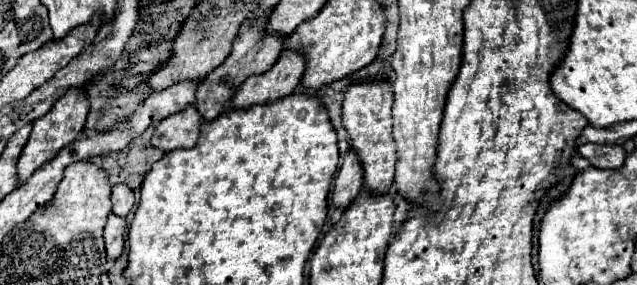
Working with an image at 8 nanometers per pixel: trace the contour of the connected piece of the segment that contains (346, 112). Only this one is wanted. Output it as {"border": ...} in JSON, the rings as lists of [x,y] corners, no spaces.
{"border":[[[367,80],[353,84],[343,100],[343,124],[351,136],[351,146],[361,158],[365,172],[365,188],[371,192],[385,194],[393,184],[393,172],[397,164],[397,146],[393,140],[393,88],[387,80]]]}

